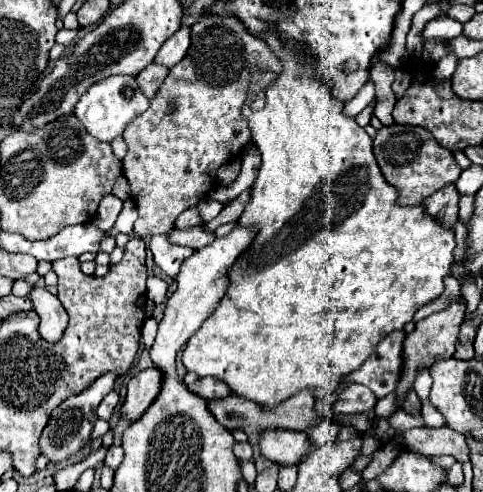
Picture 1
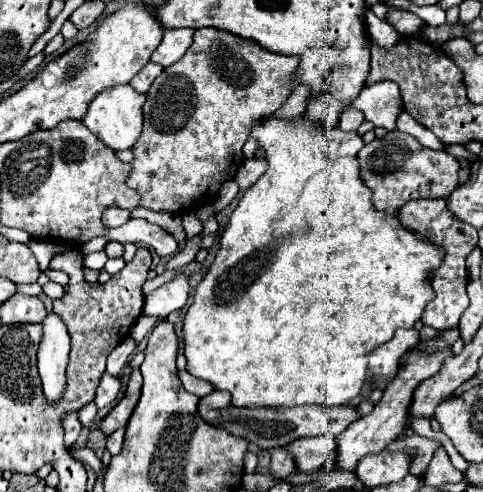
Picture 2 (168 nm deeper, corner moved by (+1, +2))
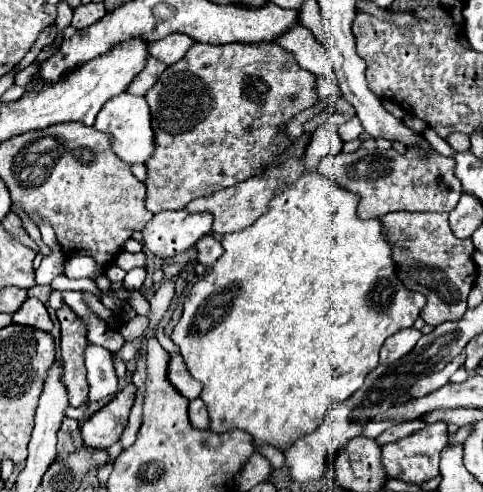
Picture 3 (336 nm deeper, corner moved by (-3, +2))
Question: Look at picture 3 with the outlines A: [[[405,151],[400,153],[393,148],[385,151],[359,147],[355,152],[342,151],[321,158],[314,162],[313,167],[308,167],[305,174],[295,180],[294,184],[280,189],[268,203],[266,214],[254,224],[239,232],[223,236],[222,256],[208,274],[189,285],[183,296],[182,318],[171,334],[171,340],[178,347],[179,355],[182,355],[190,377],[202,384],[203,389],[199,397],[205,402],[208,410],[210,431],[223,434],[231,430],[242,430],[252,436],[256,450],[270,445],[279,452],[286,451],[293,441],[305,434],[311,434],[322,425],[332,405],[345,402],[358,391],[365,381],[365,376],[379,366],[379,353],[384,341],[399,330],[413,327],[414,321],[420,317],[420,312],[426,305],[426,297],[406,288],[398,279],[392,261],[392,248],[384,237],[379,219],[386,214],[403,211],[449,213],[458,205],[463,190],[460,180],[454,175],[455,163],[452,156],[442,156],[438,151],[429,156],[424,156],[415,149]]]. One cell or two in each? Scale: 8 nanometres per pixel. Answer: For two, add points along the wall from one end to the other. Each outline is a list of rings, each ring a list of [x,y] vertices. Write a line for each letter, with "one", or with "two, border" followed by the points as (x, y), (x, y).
A: two, border (313, 166), (332, 183), (344, 187), (356, 197), (356, 214), (361, 219), (378, 219)

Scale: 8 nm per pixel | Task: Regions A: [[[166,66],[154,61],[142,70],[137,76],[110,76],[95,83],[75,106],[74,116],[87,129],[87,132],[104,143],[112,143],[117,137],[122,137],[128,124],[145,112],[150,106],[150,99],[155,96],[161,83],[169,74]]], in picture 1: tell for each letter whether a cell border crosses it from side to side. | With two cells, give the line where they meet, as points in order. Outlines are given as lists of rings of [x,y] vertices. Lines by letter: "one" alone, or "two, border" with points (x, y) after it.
A: two, border (134, 76), (140, 91), (149, 99)

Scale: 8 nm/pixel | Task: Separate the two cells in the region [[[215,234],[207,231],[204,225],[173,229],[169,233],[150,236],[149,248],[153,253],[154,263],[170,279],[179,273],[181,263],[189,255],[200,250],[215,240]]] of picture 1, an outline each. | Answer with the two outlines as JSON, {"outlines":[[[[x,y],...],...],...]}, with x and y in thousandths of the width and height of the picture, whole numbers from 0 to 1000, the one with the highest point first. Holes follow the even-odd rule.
{"outlines":[[[[422,457],[389,463],[389,465],[358,465],[348,474],[352,492],[366,498],[398,504],[400,510],[414,508],[431,496],[439,496],[445,488],[445,476],[429,470]]],[[[348,474],[311,480],[308,500],[319,535],[352,567],[371,555],[375,535],[400,512],[398,504],[352,492]]]]}

